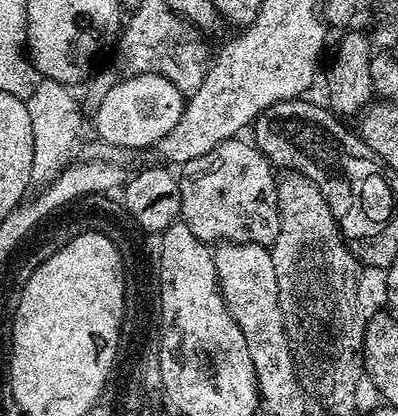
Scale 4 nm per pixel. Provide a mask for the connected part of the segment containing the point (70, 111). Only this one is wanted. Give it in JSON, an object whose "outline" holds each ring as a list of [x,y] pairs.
{"outline":[[[43,79],[38,82],[35,92],[25,102],[27,113],[30,114],[34,142],[31,177],[34,184],[45,185],[52,182],[70,162],[69,157],[83,125],[81,109],[70,91],[72,90],[66,84],[53,79]]]}

